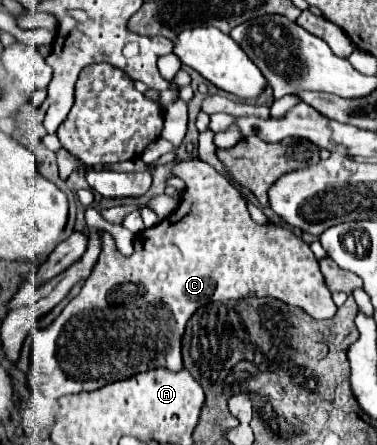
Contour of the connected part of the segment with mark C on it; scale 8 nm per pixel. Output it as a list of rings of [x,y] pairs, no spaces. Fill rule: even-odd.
[[[194,160],[194,166],[186,166],[186,178],[182,180],[186,182],[186,190],[180,206],[166,220],[138,234],[132,256],[122,256],[116,252],[112,234],[102,234],[102,256],[84,282],[80,294],[48,328],[36,328],[32,332],[32,370],[28,378],[34,390],[60,398],[82,390],[98,390],[110,382],[126,380],[146,370],[182,370],[180,350],[186,322],[194,310],[206,306],[208,302],[240,300],[246,296],[272,296],[290,306],[302,308],[316,320],[326,320],[336,314],[338,308],[318,268],[318,260],[302,238],[276,224],[256,224],[248,214],[248,202],[242,198],[240,190],[202,160]]]

